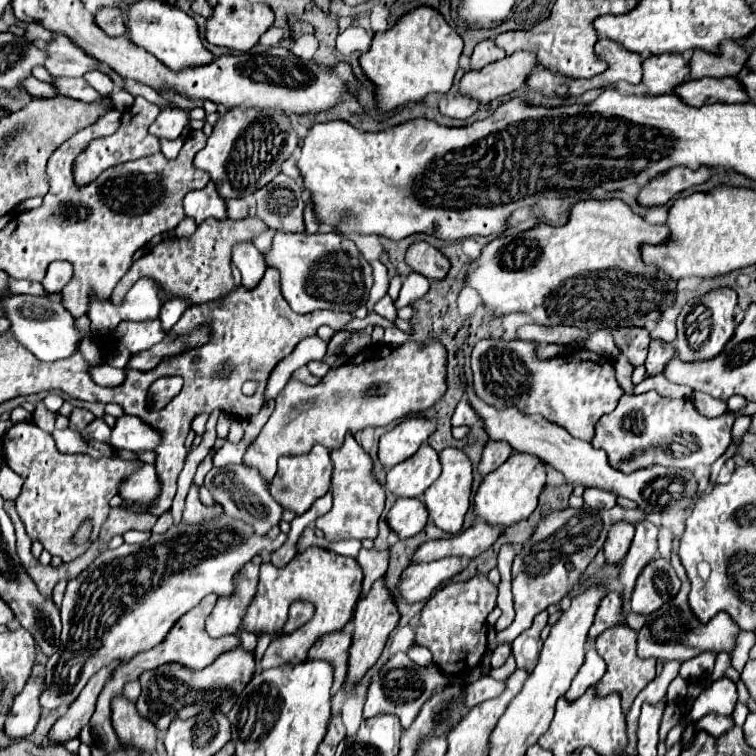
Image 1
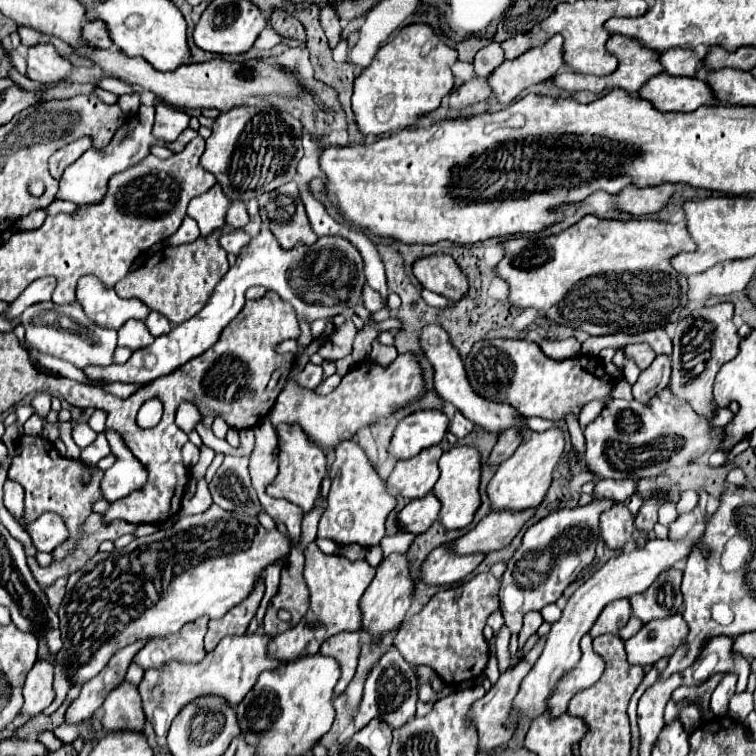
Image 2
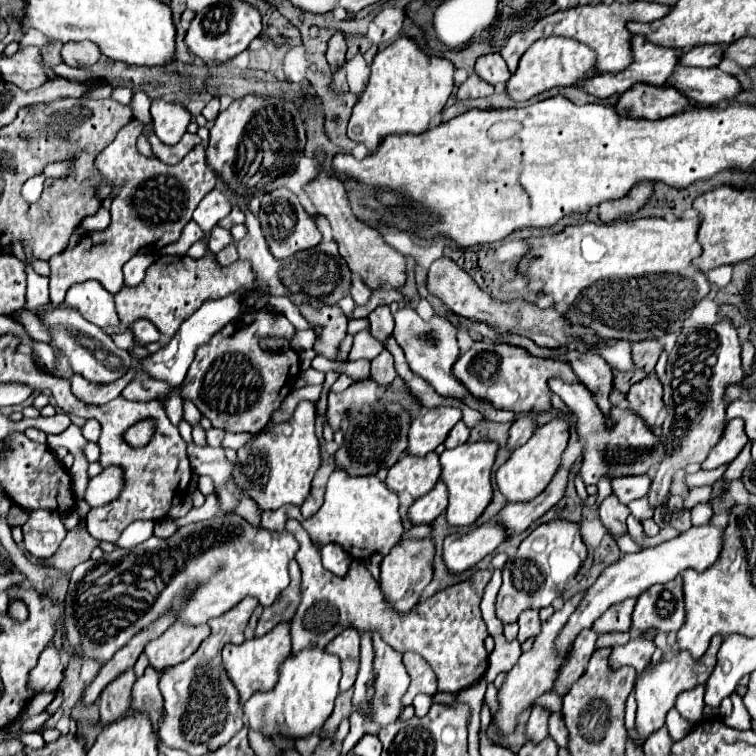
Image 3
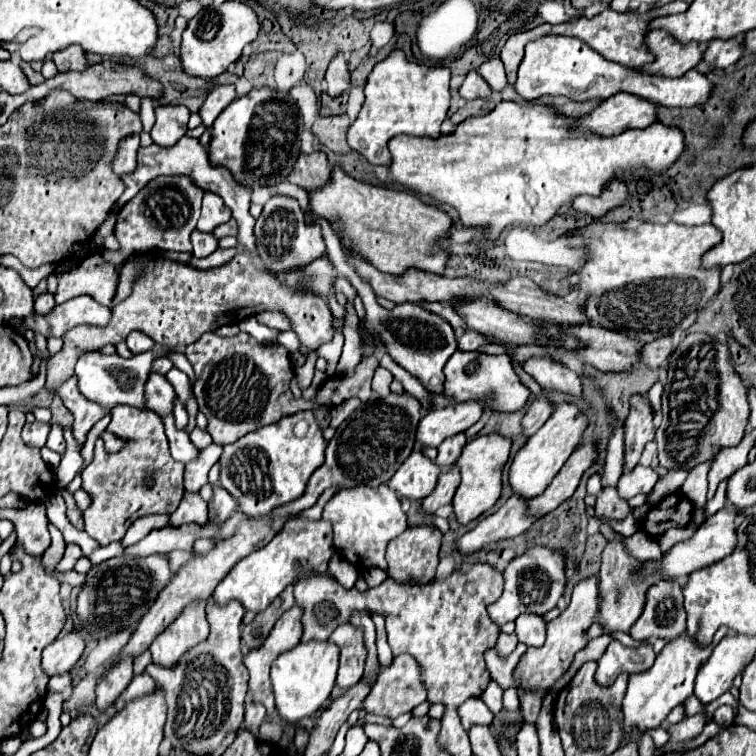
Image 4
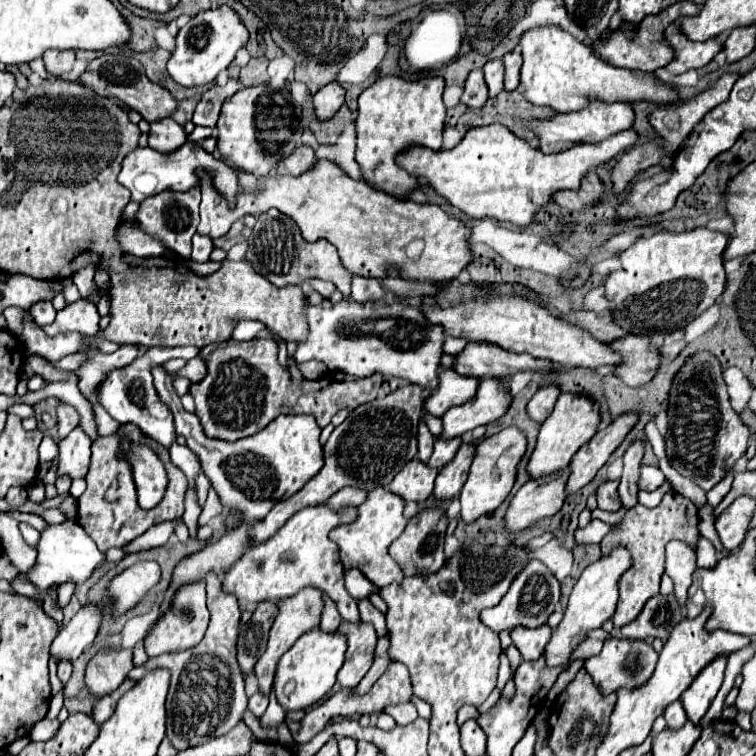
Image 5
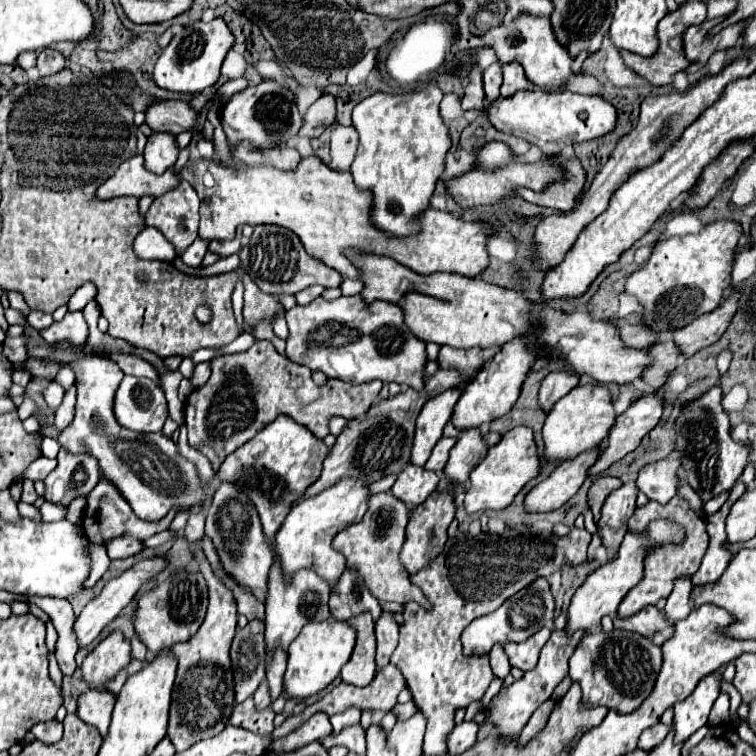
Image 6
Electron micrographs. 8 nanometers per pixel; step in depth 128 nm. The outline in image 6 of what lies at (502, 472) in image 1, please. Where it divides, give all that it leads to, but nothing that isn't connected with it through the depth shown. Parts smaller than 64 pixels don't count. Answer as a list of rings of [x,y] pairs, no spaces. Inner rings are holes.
[[[600,384],[576,386],[564,398],[560,398],[548,412],[548,418],[542,428],[546,450],[544,454],[548,460],[574,458],[580,452],[596,448],[604,438],[608,438],[608,432],[614,424],[616,424],[616,412],[612,406],[612,396],[606,386]]]

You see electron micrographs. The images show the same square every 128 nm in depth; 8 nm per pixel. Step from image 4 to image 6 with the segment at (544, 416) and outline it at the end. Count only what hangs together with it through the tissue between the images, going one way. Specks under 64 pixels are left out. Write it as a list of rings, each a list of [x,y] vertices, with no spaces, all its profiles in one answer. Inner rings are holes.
[[[564,370],[550,372],[550,374],[542,380],[540,394],[538,394],[538,400],[540,400],[540,404],[544,406],[544,410],[550,412],[550,408],[552,408],[562,396],[566,396],[566,392],[570,392],[572,388],[578,386],[578,380],[580,380],[580,376],[578,376],[578,374],[572,374],[572,372],[564,372]]]

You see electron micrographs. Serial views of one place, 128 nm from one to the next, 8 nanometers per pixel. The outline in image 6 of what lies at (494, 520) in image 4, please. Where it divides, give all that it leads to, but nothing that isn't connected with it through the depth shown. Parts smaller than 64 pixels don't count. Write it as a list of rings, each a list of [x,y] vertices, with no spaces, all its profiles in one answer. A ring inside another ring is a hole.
[[[604,442],[594,450],[582,452],[576,458],[564,460],[550,478],[540,482],[528,496],[526,496],[526,510],[528,512],[552,512],[566,504],[588,478],[588,470],[596,464],[600,452],[604,450]]]

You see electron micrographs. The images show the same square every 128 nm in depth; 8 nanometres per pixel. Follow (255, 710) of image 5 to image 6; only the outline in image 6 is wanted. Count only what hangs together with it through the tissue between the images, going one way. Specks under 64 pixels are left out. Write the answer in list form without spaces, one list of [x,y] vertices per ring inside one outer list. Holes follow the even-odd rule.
[[[258,686],[258,690],[254,692],[254,702],[256,702],[258,710],[268,708],[270,706],[270,688],[268,686]]]

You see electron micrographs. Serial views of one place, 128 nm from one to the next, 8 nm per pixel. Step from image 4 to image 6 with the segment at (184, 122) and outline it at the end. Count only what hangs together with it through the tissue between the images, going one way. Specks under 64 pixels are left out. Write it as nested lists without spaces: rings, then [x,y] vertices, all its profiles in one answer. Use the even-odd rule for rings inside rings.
[[[164,132],[152,134],[142,152],[144,168],[148,168],[154,174],[164,174],[164,170],[168,170],[176,162],[178,152],[180,150],[172,134],[164,134]]]

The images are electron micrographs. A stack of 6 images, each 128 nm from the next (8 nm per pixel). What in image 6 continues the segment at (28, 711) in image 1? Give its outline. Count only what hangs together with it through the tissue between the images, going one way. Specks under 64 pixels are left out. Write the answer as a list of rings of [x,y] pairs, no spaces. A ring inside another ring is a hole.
[[[152,556],[152,558],[146,558],[146,560],[136,562],[132,568],[128,568],[128,570],[122,572],[120,576],[108,580],[106,586],[104,586],[104,590],[102,590],[94,600],[90,600],[90,602],[84,606],[82,614],[80,614],[80,616],[76,618],[76,622],[74,622],[74,630],[76,630],[76,636],[78,636],[78,644],[80,644],[80,646],[88,646],[88,644],[102,632],[102,628],[104,628],[108,622],[112,622],[112,620],[120,614],[120,610],[122,610],[126,604],[132,602],[132,598],[136,596],[136,592],[140,590],[140,586],[146,584],[146,582],[150,582],[150,580],[152,580],[156,574],[160,574],[166,566],[168,566],[168,560],[166,560],[164,556]]]

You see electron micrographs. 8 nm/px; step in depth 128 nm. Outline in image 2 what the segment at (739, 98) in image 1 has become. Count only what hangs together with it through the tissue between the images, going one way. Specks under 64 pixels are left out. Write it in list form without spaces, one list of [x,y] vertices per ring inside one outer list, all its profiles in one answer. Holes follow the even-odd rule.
[[[666,72],[652,76],[638,90],[638,94],[640,94],[640,98],[652,102],[652,106],[660,112],[692,112],[700,106],[716,104],[716,98],[712,96],[712,90],[708,88],[708,84],[704,84],[704,80],[700,80],[700,78],[676,78],[676,76],[668,76]]]

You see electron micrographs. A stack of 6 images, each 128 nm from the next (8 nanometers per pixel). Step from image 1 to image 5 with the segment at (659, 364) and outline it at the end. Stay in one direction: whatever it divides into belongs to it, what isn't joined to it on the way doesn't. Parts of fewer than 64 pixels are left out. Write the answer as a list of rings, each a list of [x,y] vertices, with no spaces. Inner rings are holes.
[[[634,442],[624,456],[624,472],[618,486],[618,496],[622,508],[634,508],[638,504],[638,478],[640,478],[640,460],[644,454],[642,442]]]

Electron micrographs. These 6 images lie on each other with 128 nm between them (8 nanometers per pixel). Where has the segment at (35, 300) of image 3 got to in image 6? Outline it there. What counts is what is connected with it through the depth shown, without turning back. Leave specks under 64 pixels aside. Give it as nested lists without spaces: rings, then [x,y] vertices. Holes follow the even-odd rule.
[[[32,310],[30,316],[28,316],[28,324],[30,324],[34,330],[38,330],[38,332],[44,330],[44,328],[48,328],[52,322],[54,322],[52,316],[50,316],[50,314],[44,314],[44,312]]]

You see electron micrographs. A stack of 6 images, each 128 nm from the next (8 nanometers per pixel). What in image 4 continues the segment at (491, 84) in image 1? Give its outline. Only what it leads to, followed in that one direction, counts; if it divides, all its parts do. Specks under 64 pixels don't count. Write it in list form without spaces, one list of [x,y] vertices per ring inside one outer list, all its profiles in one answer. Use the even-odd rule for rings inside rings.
[[[548,34],[528,44],[528,52],[518,68],[518,80],[514,88],[528,102],[546,94],[566,96],[574,102],[586,102],[608,100],[616,92],[628,92],[644,100],[652,100],[652,104],[658,106],[696,106],[708,100],[712,92],[712,82],[696,68],[680,78],[666,78],[646,74],[642,70],[632,70],[602,58],[598,52],[594,52],[588,44],[584,44],[578,38]]]

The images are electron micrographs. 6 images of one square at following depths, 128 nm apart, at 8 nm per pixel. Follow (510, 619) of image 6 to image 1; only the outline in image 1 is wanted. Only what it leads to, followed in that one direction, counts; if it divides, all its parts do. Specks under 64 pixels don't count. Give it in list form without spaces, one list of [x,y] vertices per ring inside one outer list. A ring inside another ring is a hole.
[[[582,506],[578,510],[566,508],[540,518],[530,540],[522,546],[522,552],[514,558],[512,564],[512,596],[516,618],[510,628],[496,634],[494,646],[510,644],[518,634],[522,634],[532,624],[532,618],[538,612],[546,610],[550,604],[558,604],[572,590],[572,582],[584,574],[586,566],[594,560],[594,556],[602,548],[612,522],[618,520],[638,522],[640,518],[644,520],[646,514],[622,506],[614,506],[610,510],[596,510],[588,506]],[[566,564],[572,564],[572,568],[568,568]]]

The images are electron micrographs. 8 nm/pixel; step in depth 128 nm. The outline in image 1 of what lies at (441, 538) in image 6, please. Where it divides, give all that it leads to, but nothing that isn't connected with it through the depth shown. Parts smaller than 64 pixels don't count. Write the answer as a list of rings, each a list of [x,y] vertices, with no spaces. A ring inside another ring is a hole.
[[[382,576],[372,584],[370,592],[356,604],[354,640],[352,640],[352,648],[350,648],[350,666],[348,666],[348,678],[346,678],[344,690],[352,690],[354,684],[366,674],[366,670],[378,660],[378,656],[382,654],[382,648],[386,644],[388,634],[398,626],[398,622],[400,622],[400,612],[394,604],[394,596],[386,588],[386,576]]]

